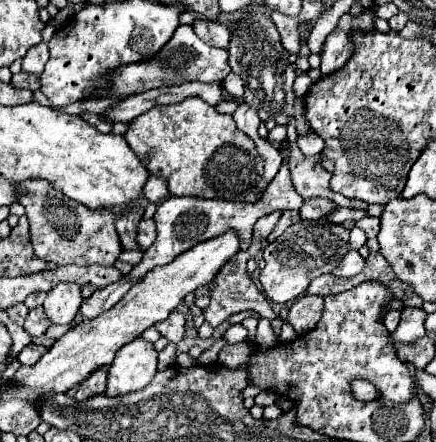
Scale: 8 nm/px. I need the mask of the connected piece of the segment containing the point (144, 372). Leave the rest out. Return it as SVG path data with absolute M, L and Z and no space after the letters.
M142 337L124 345L108 369L106 395L124 395L150 385L156 375L156 359L154 345Z

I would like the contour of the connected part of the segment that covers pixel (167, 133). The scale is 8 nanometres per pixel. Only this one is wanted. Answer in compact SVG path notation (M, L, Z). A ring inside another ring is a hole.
M184 99L182 103L166 105L166 107L152 107L150 111L138 115L138 119L132 119L128 123L128 129L124 133L126 143L136 151L140 157L146 157L150 151L148 171L156 177L166 179L168 191L172 195L190 195L196 199L224 199L224 201L248 201L254 203L260 195L260 191L266 187L266 181L262 177L262 159L256 153L254 141L242 133L232 115L218 113L216 107L208 105L202 99Z

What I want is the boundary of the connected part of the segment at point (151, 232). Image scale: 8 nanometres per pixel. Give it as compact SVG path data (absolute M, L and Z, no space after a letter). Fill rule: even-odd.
M142 219L138 225L138 243L142 243L142 249L150 247L156 239L156 225L152 219Z

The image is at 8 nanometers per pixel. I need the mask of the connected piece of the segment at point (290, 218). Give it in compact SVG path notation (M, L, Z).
M285 210L282 212L282 215L276 224L276 227L274 228L274 231L270 234L270 237L268 237L267 243L271 243L272 241L275 241L282 233L290 227L290 225L293 225L294 223L298 223L298 221L301 221L301 217L299 214L299 211L296 210Z

